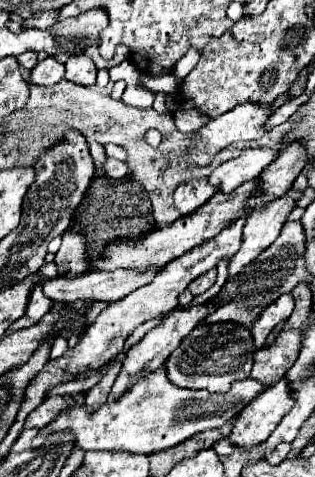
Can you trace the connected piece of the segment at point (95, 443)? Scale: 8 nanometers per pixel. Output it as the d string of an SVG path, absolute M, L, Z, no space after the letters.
M165 365L155 369L153 373L145 373L135 381L131 389L127 389L117 401L105 401L97 409L89 411L85 403L85 391L69 393L63 397L71 397L73 401L65 411L57 413L45 427L39 429L33 439L33 447L41 447L51 433L67 431L73 433L75 443L83 451L127 451L127 453L143 453L151 455L169 447L179 445L181 441L201 433L205 429L221 427L229 419L233 419L243 407L247 407L259 393L263 385L255 379L245 379L233 383L227 393L209 393L209 391L191 391L181 389L167 381Z

